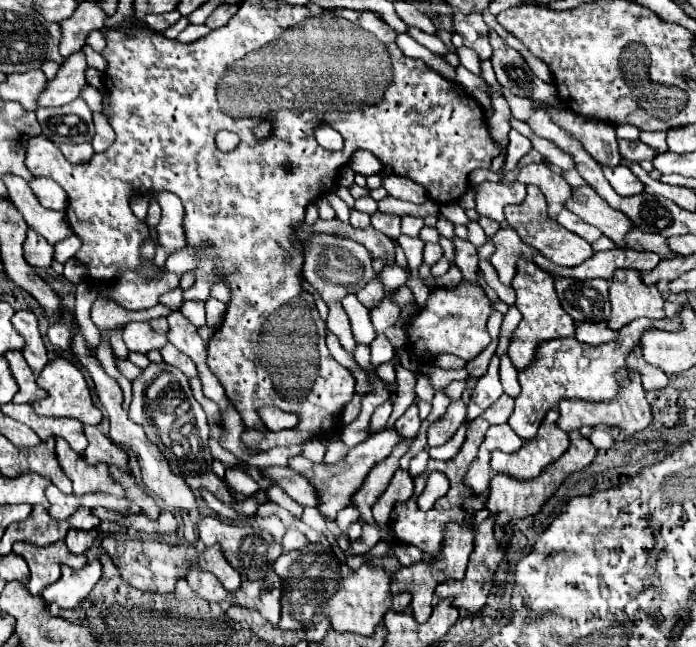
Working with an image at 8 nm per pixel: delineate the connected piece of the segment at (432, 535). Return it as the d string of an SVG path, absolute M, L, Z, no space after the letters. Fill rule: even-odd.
M416 497L394 505L396 517L388 525L400 543L414 545L422 553L436 557L442 551L444 527L448 523L466 525L470 515L466 511L428 511L420 513Z

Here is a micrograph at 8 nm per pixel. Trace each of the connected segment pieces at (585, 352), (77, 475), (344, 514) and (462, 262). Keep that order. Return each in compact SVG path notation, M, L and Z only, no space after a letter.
M676 313L674 317L664 317L660 321L652 321L646 317L636 319L636 321L628 323L626 327L622 327L614 341L596 345L596 347L584 345L576 337L564 337L564 339L552 339L552 341L540 343L536 361L518 373L522 391L514 399L516 405L508 419L508 425L524 441L532 441L536 437L536 431L538 431L544 415L550 409L556 409L560 399L582 399L582 401L592 401L592 403L616 399L616 395L620 391L620 383L616 381L616 371L626 367L626 357L630 355L630 351L634 347L640 345L640 339L642 339L644 331L648 331L648 329L678 331L680 315Z
M56 439L56 457L62 471L74 485L74 495L110 493L120 497L122 487L112 481L106 465L88 465L80 453L74 453L64 439Z
M348 505L346 509L342 509L342 511L338 513L338 517L336 517L336 525L340 527L340 531L342 531L342 533L348 533L350 525L352 525L352 523L356 523L358 519L360 519L360 513L358 513L352 505Z
M454 239L456 245L456 259L454 263L460 267L462 275L466 281L476 283L476 271L478 271L478 253L476 247L470 241L462 241L462 239Z

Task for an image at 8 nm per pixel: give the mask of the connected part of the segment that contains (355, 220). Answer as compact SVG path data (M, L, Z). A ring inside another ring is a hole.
M352 209L350 225L356 227L356 229L368 229L368 227L370 227L370 215L366 215L366 213L358 213L358 211Z

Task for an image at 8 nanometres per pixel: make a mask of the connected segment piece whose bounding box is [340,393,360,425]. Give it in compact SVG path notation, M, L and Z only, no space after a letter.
M354 393L354 397L352 397L352 401L344 407L344 411L342 411L342 423L344 425L348 425L348 423L352 423L356 417L358 417L358 413L360 413L360 395L358 393Z

